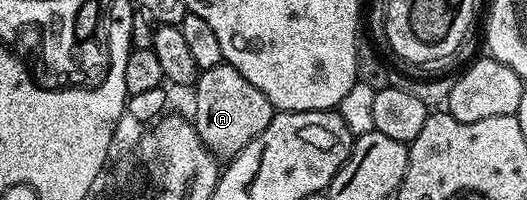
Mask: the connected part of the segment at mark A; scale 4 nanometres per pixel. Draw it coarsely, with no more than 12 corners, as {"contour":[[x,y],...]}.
{"contour":[[221,62],[194,83],[198,137],[236,155],[272,102]]}

